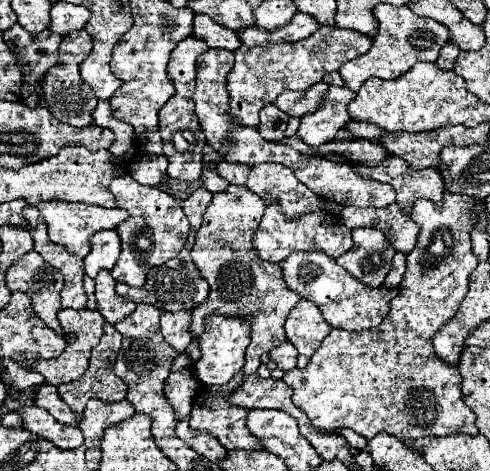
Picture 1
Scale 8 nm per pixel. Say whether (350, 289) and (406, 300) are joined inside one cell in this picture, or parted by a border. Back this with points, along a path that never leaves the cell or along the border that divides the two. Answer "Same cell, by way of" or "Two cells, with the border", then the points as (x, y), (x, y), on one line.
Two cells, with the border (333, 329), (341, 328), (342, 330), (361, 332), (362, 330), (369, 330), (379, 326), (389, 312), (390, 300), (397, 296), (397, 288)

